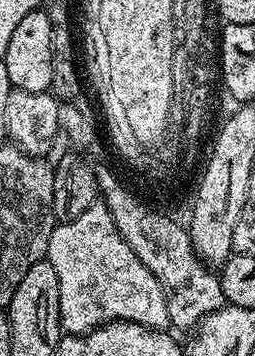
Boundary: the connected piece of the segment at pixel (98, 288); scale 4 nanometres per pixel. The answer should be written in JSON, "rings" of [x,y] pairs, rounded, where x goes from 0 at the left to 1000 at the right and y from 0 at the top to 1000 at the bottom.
{"rings":[[[404,567],[361,573],[306,612],[224,626],[196,657],[180,728],[227,770],[235,919],[255,935],[325,944],[427,899],[506,899],[631,927],[663,919],[651,837],[635,837],[620,781],[541,736],[439,621],[439,593]]]}

